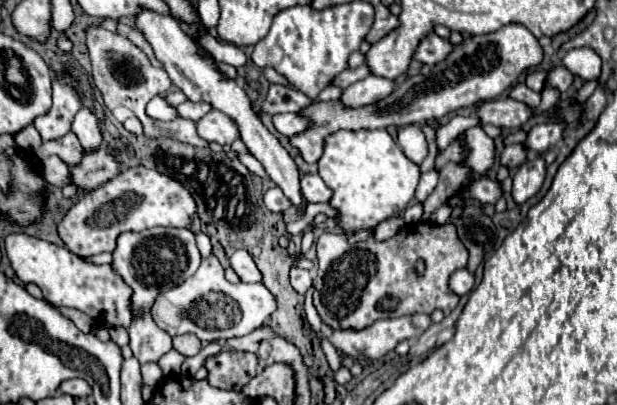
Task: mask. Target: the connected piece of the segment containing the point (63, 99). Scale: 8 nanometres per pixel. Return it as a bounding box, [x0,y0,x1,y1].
[35,76,81,142]

